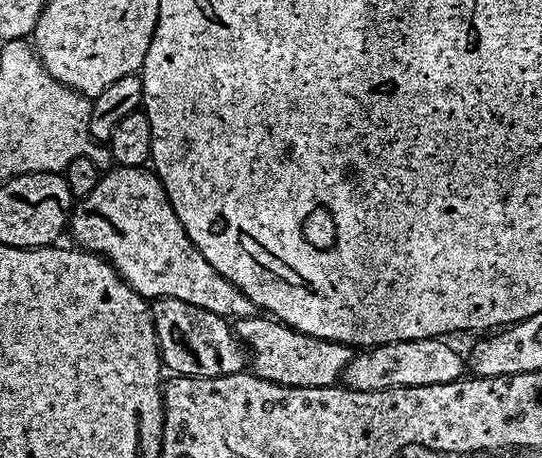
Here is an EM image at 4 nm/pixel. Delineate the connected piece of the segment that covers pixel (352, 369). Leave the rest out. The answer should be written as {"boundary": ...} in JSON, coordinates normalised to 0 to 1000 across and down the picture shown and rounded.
{"boundary":[[[766,738],[751,747],[714,747],[690,760],[653,766],[648,790],[637,801],[635,845],[648,852],[721,852],[723,847],[756,847],[758,843],[803,843],[817,834],[839,834],[862,812],[862,786],[828,753],[821,738]]]}

